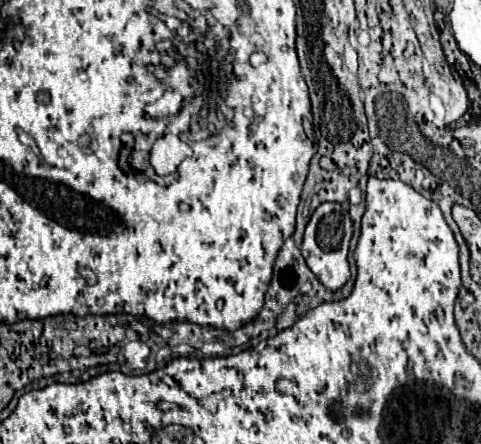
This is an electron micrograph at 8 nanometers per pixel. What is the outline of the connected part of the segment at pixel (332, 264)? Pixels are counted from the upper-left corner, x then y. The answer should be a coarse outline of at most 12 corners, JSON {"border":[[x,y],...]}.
{"border":[[334,202],[306,226],[302,256],[332,292],[350,278],[352,220]]}

